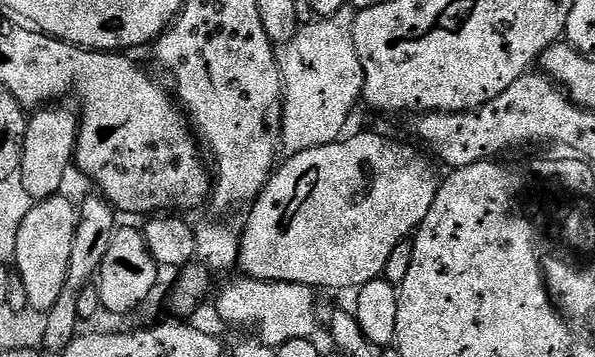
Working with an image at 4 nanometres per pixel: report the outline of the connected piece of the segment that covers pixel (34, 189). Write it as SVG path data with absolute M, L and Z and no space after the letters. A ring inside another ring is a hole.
M46 105L29 116L22 150L20 182L34 201L52 199L63 190L66 170L72 167L78 150L79 116L66 105Z

